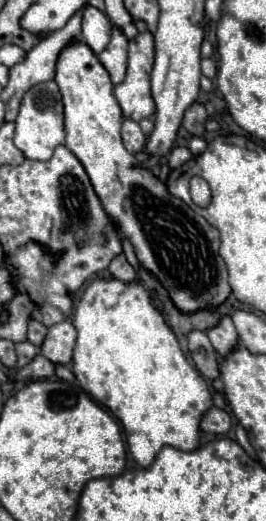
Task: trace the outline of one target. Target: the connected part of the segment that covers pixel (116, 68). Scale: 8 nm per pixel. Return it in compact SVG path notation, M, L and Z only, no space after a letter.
M112 27L112 41L98 55L98 59L108 71L114 85L118 85L126 75L126 53L128 53L128 39L124 37L122 29Z

